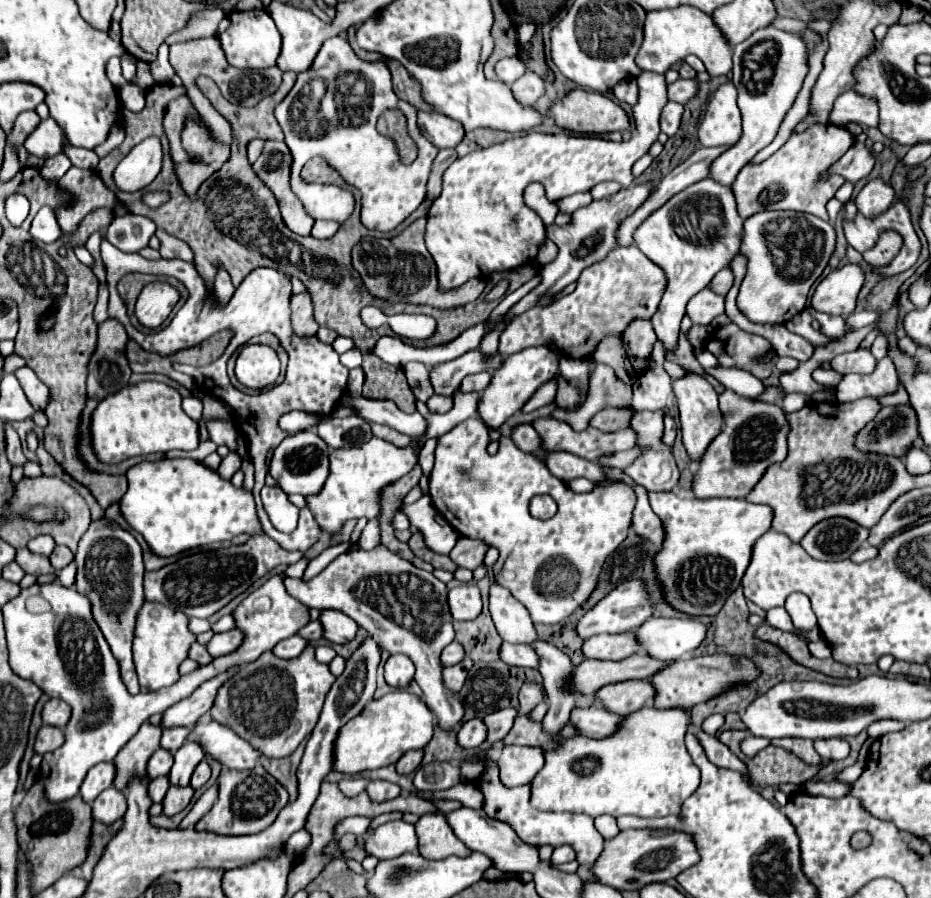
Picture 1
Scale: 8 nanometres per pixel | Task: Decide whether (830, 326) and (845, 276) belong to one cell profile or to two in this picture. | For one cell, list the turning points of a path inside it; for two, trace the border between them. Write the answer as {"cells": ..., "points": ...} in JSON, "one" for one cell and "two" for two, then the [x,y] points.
{"cells":"two","points":[[812,310],[816,310],[820,313],[827,313],[829,316],[840,316],[845,318]]}

